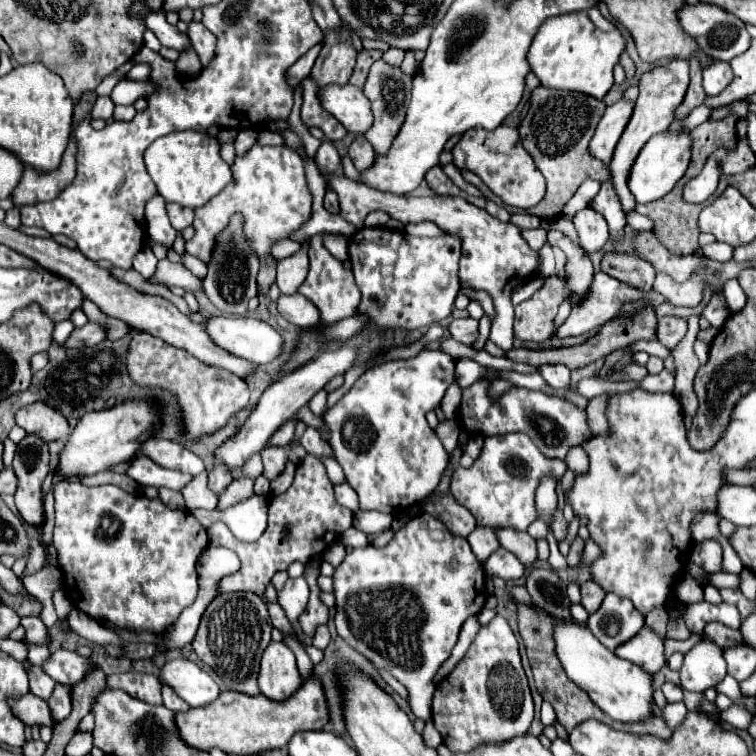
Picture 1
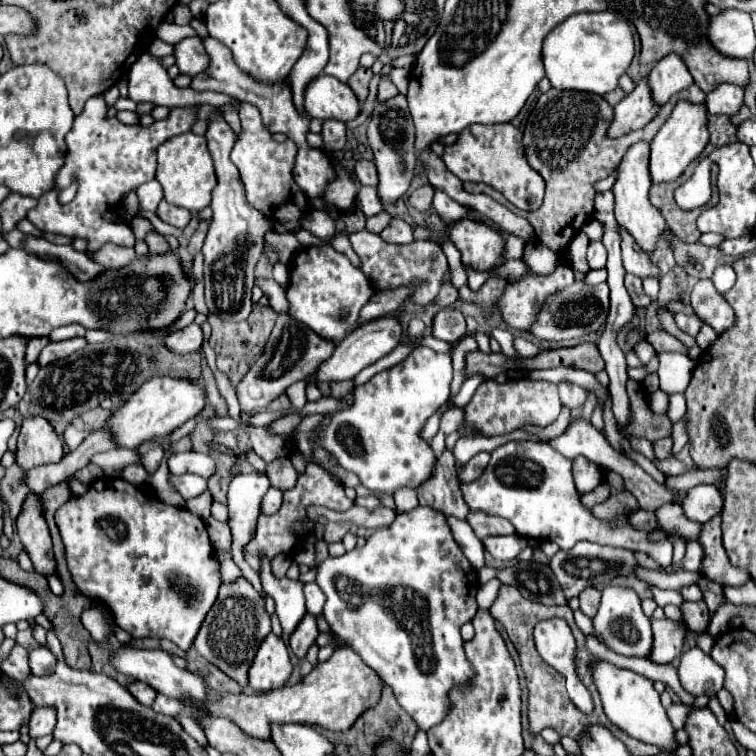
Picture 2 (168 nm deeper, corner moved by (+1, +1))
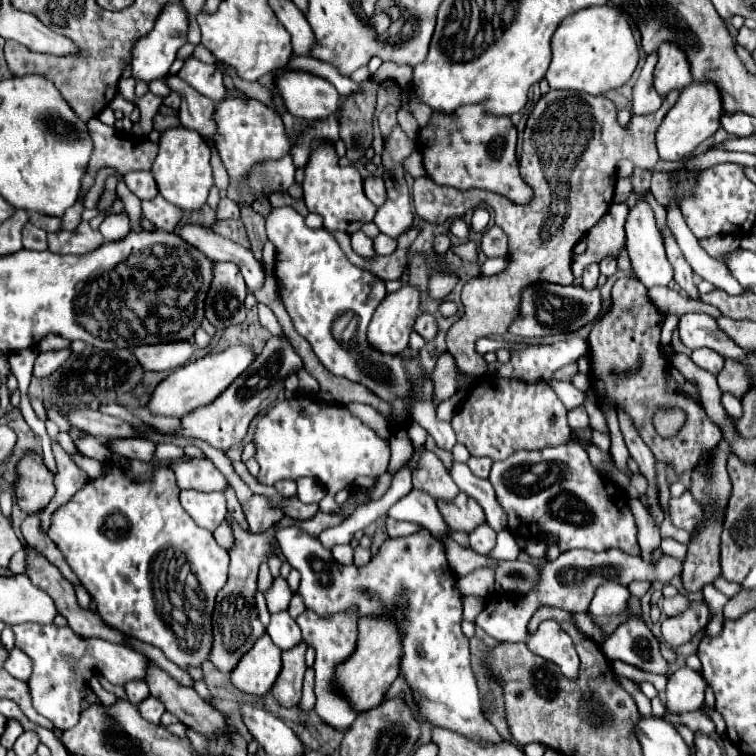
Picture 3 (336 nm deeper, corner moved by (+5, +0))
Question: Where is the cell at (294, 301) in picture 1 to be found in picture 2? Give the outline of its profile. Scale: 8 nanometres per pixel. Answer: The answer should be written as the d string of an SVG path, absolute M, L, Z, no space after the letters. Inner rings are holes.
M257 278L257 284L261 286L263 294L267 296L271 308L277 312L277 314L289 314L289 300L285 298L285 290L271 278L271 280L259 280Z

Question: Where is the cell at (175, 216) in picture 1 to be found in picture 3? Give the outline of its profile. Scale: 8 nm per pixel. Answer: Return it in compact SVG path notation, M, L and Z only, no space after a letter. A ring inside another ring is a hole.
M161 195L143 201L143 217L147 217L161 231L175 231L183 213L165 201Z

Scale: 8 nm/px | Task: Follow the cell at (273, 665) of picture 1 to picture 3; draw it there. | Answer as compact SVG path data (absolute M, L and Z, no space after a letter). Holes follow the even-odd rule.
M261 635L257 643L241 657L235 671L231 671L231 683L249 695L265 695L281 671L281 651L273 645L269 635Z

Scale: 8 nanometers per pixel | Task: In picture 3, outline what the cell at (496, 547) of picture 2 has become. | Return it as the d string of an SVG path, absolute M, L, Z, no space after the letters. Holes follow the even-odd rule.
M481 523L481 527L475 527L469 533L469 545L479 555L487 555L495 547L495 533L487 523Z

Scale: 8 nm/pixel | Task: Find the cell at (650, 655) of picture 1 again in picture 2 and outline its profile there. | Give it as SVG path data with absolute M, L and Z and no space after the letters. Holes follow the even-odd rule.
M651 620L653 626L653 650L649 660L655 664L669 664L683 650L685 628L671 620Z

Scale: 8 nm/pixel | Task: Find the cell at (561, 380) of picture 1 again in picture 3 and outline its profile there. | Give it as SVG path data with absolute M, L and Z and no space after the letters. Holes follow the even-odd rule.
M577 407L573 411L569 411L569 425L573 431L577 429L587 429L589 427L589 419L587 419L587 413L585 413L585 407Z

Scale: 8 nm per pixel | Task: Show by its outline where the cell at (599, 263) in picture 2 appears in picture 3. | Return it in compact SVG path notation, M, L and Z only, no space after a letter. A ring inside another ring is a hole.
M591 263L583 273L583 287L585 289L595 289L597 287L597 277L599 277L599 265Z

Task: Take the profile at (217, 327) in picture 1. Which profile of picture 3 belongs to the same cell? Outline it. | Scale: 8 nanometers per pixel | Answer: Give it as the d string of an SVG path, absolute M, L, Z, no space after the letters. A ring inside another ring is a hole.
M161 343L161 345L141 345L133 347L133 357L145 371L173 371L187 363L193 355L191 343ZM171 367L171 369L161 369Z

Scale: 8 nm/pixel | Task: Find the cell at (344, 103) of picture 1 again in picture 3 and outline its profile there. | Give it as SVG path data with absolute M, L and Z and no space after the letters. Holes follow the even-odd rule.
M285 71L285 75L279 75L277 93L285 103L285 109L295 119L305 121L329 117L337 111L341 99L329 81L309 75L307 71Z

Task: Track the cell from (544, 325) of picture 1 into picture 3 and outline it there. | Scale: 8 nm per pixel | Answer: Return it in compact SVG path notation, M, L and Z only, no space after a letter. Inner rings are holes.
M549 91L545 95L545 121L537 121L537 131L523 135L521 173L523 181L533 189L533 199L527 205L517 205L507 198L487 191L457 191L433 185L431 179L417 177L413 183L415 213L429 223L443 223L465 215L481 201L493 207L495 223L509 237L509 265L491 277L475 277L465 283L461 303L465 313L447 331L447 351L455 357L457 367L471 377L487 373L487 361L475 351L475 341L481 337L507 333L509 323L519 313L521 289L535 281L553 281L571 285L571 251L589 233L589 229L605 215L613 199L615 169L621 159L629 159L635 167L651 169L659 155L655 147L655 131L667 111L675 105L679 91L671 91L661 109L651 115L635 115L629 127L619 127L617 107L607 97L593 97L575 91Z

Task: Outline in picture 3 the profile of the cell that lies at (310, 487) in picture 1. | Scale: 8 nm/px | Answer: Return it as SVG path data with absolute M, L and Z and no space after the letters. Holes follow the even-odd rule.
M253 495L249 501L241 503L241 509L253 533L263 533L281 519L281 511L275 507L269 507L263 495Z

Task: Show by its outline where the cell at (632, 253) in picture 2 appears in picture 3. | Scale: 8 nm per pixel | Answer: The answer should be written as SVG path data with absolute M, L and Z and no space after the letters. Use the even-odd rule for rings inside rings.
M613 203L609 211L599 219L599 223L587 235L587 251L583 255L575 255L573 259L573 273L579 283L587 263L597 263L607 255L617 257L619 249L625 245L625 217L627 217L625 203Z

